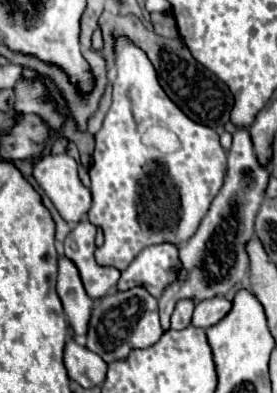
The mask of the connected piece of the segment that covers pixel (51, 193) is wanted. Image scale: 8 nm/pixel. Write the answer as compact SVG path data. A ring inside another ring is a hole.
M47 155L35 163L33 177L57 207L59 215L75 225L91 209L91 191L77 175L77 163L69 155Z

